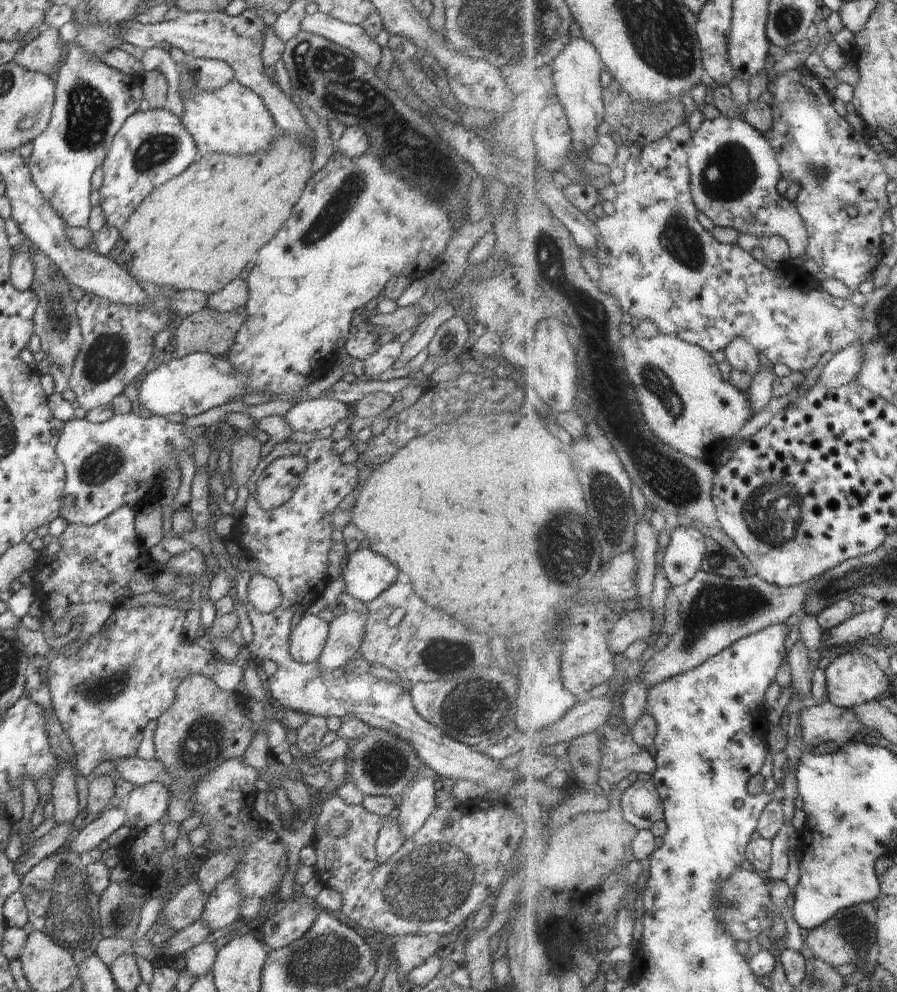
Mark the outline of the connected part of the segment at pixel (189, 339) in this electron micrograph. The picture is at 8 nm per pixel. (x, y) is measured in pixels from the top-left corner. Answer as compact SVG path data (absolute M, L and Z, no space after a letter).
M204 308L201 312L184 317L172 327L173 337L169 351L172 358L180 359L191 353L202 352L216 357L225 357L234 342L236 332L242 328L248 317L245 308L236 308L233 312L222 313L212 308Z

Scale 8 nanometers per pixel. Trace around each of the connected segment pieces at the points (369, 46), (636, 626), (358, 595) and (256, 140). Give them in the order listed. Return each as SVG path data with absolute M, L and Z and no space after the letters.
M318 11L304 14L300 30L326 38L362 58L372 69L381 61L381 48L360 26L345 23L326 13Z
M637 608L627 613L620 618L620 622L614 626L610 634L611 648L617 655L626 653L634 642L648 640L654 632L654 624L656 624L656 616L651 608L648 610Z
M354 548L344 564L345 593L368 604L402 578L398 568L371 549Z
M235 79L224 88L214 92L188 90L186 98L181 98L184 114L180 121L194 138L199 157L216 154L230 156L252 156L270 148L274 138L278 136L279 127L274 122L268 106L258 94L250 88L242 86Z

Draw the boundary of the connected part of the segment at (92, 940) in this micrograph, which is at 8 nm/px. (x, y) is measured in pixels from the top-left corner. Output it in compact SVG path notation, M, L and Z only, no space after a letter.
M62 847L62 852L48 856L38 862L24 877L21 878L19 892L24 896L28 922L32 923L35 931L42 932L55 944L66 948L72 955L76 965L82 964L88 956L97 950L98 944L104 939L99 931L99 896L96 895L88 882L87 866L82 858Z

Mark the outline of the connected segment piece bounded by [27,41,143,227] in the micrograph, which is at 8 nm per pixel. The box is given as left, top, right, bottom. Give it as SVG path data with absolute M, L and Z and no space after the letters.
M76 41L68 45L68 54L64 66L59 68L58 81L55 84L55 102L46 130L32 142L32 155L28 158L28 169L35 188L51 208L65 220L69 227L85 227L91 216L90 195L91 178L99 166L103 166L114 136L124 122L140 111L143 90L140 75L126 75L118 70L98 62L90 52L86 52Z

